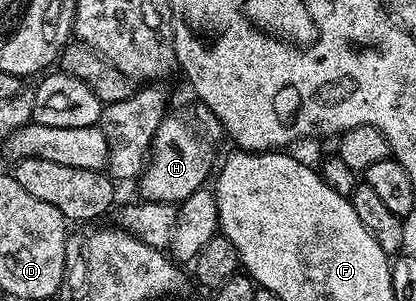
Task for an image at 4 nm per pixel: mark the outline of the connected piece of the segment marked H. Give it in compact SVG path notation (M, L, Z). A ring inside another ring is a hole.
M168 116L157 128L157 136L151 145L151 157L142 174L137 179L137 185L144 199L148 202L184 202L193 192L204 189L207 177L211 174L211 165L215 162L215 142L205 135L199 134L199 130L191 122L183 118Z

